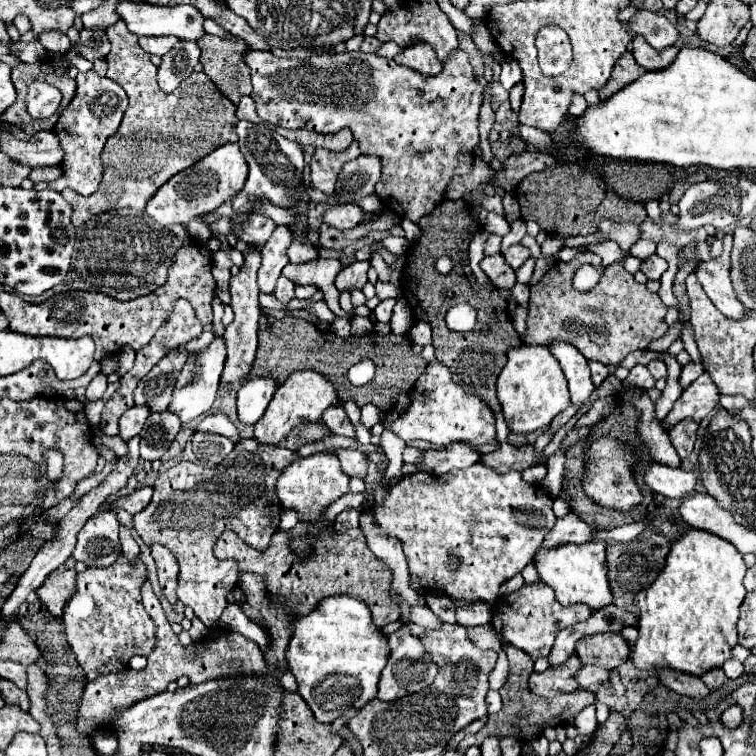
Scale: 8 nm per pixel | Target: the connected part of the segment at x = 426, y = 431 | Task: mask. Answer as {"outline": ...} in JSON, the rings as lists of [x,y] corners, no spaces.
{"outline":[[[431,361],[419,375],[409,391],[409,407],[399,415],[395,423],[387,425],[403,441],[423,439],[437,447],[445,447],[453,441],[467,441],[473,445],[495,443],[495,417],[491,409],[477,397],[465,393],[453,379],[449,369],[441,361]]]}

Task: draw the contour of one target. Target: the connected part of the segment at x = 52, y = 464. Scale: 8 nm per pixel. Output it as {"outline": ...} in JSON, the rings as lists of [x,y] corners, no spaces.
{"outline":[[[45,451],[45,465],[47,465],[47,475],[51,483],[57,483],[61,479],[61,469],[63,469],[63,455],[59,451]]]}

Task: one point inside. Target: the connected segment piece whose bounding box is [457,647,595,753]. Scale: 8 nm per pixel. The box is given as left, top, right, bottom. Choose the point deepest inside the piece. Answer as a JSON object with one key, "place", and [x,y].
{"place":[523,714]}

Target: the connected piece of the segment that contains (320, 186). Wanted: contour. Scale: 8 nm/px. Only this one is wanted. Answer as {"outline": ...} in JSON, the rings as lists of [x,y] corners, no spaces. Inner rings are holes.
{"outline":[[[353,141],[345,151],[331,153],[329,149],[315,149],[311,157],[311,173],[309,173],[309,189],[323,191],[327,195],[333,195],[335,191],[335,179],[343,163],[359,157],[361,151],[357,143]]]}

